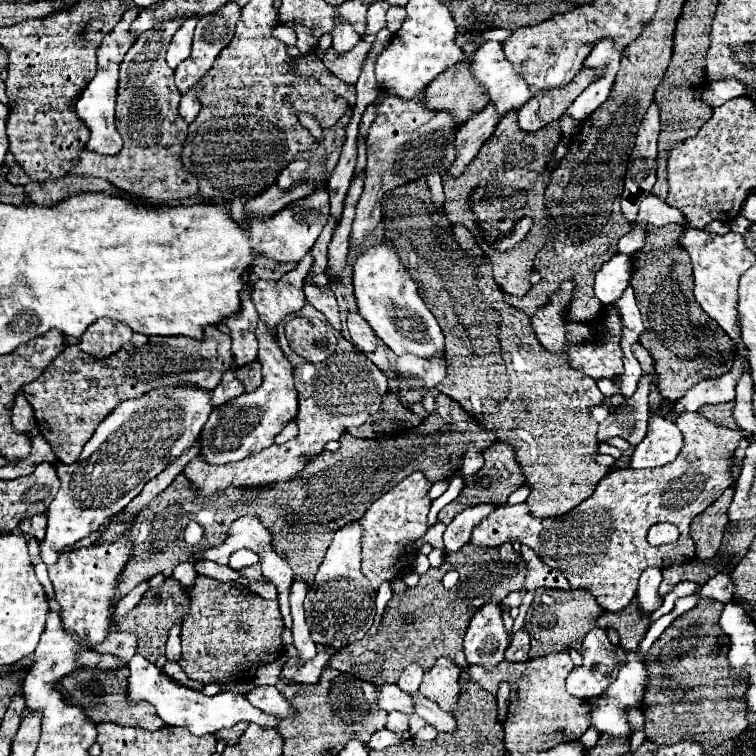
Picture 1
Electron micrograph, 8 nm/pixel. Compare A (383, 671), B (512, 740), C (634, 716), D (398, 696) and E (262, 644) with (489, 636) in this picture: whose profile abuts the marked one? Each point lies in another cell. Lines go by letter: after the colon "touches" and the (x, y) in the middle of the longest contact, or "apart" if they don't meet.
A: touches (467, 629)
B: touches (484, 669)
C: apart
D: apart
E: apart

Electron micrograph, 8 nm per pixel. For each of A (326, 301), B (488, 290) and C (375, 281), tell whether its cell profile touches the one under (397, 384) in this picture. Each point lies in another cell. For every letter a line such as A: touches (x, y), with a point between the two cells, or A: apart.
A: apart
B: touches (445, 372)
C: touches (419, 356)

